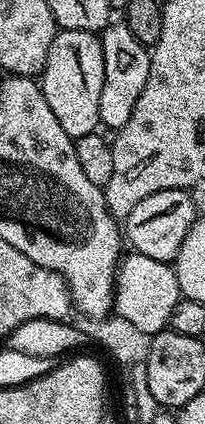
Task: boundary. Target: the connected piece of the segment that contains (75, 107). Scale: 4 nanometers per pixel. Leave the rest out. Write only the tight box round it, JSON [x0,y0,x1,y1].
[40,29,104,138]

